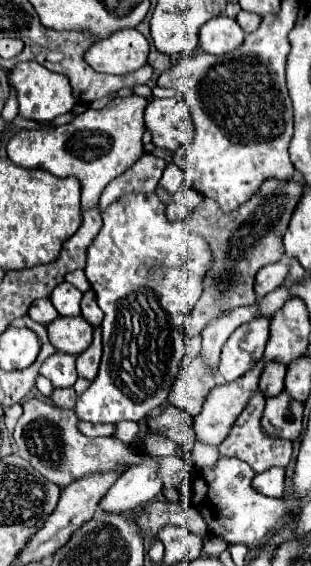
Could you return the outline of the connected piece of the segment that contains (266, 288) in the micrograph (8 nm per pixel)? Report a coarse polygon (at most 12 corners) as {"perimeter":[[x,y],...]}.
{"perimeter":[[279,260],[255,276],[255,294],[263,298],[289,274],[289,262]]}

